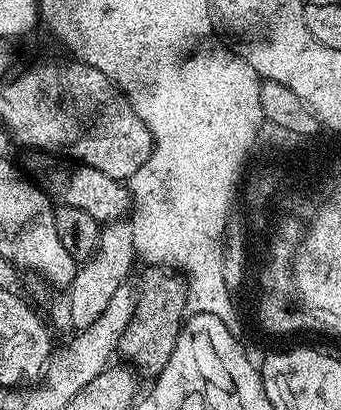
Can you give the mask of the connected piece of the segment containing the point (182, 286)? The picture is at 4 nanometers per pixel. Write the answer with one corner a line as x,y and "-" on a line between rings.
149,267
141,277
141,286
135,289
137,306
133,312
127,331
123,331
119,353
142,378
155,379
167,367
167,359
171,359
171,351
175,351
175,343
181,334
181,326
187,317
187,285
176,272
160,267

